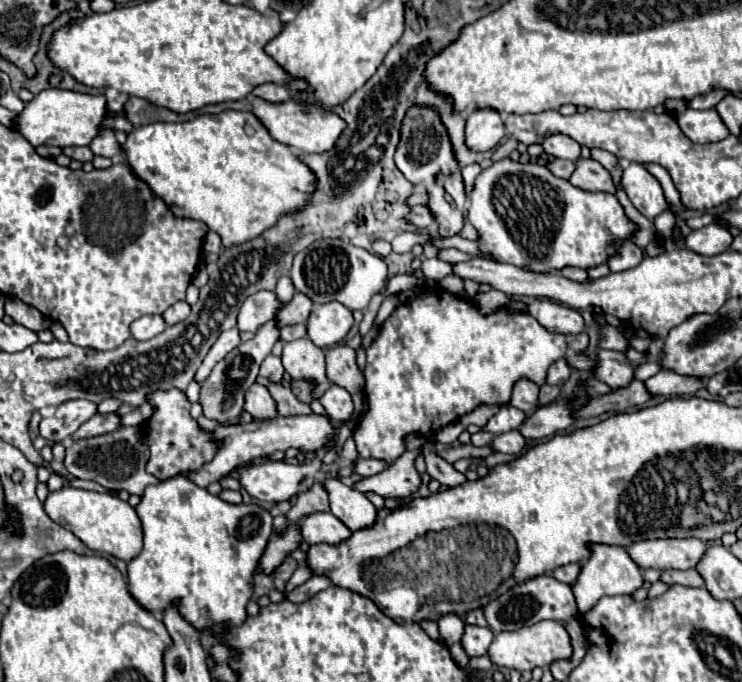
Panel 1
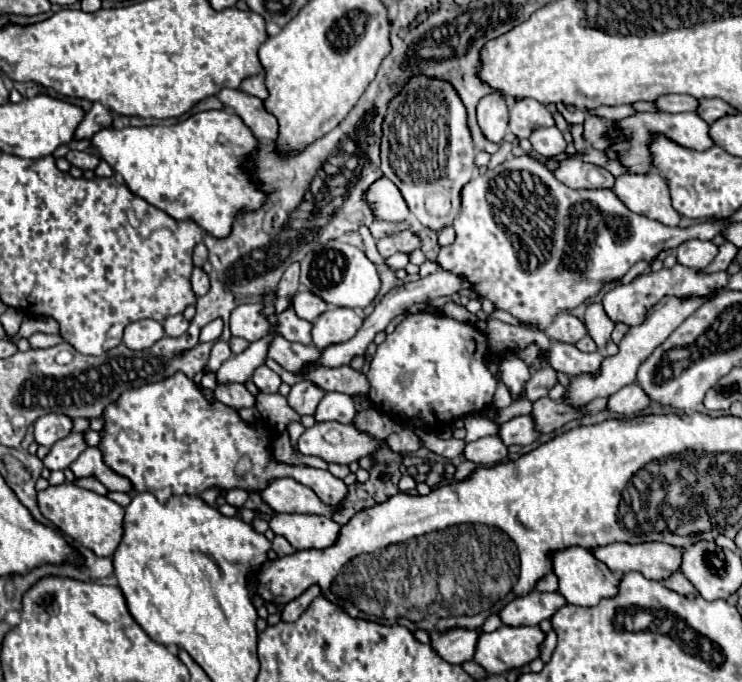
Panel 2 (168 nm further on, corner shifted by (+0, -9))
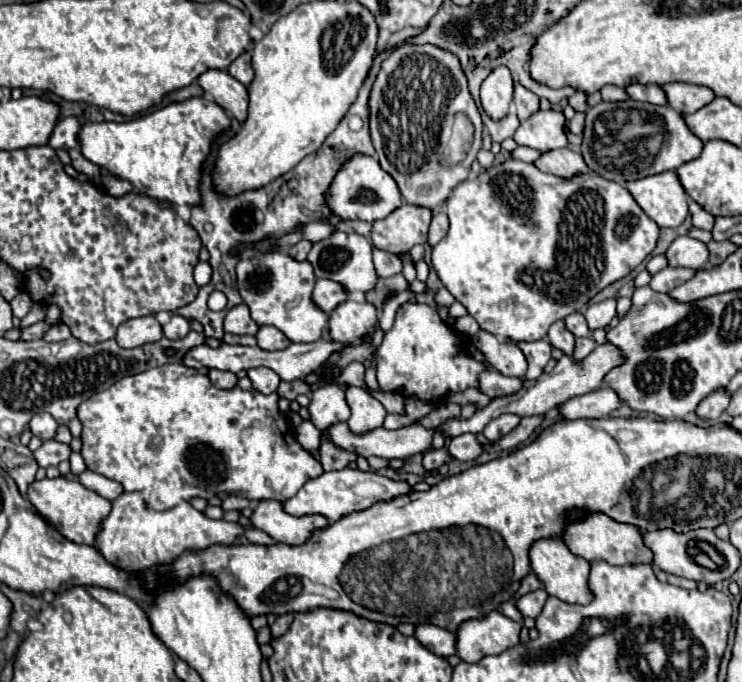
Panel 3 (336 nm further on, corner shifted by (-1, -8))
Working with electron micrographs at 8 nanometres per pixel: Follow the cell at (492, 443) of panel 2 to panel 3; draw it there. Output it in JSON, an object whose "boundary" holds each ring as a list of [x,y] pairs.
{"boundary":[[[462,433],[458,437],[452,437],[448,443],[448,451],[458,461],[474,461],[482,453],[482,445],[476,441],[472,433]]]}

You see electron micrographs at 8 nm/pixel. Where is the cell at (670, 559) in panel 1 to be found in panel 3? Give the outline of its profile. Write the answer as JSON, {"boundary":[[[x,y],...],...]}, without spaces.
{"boundary":[[[590,511],[574,521],[568,521],[562,537],[566,547],[586,561],[606,561],[610,565],[636,565],[636,563],[652,563],[652,551],[644,545],[640,531],[630,523],[618,523],[612,517],[606,517],[602,511]]]}

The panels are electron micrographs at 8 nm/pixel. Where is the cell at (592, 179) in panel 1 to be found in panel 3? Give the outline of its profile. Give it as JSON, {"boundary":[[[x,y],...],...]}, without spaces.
{"boundary":[[[568,147],[562,149],[552,149],[542,153],[534,165],[542,171],[542,173],[552,173],[558,177],[572,177],[576,173],[586,173],[588,167],[582,159],[582,155],[578,151],[572,151]]]}

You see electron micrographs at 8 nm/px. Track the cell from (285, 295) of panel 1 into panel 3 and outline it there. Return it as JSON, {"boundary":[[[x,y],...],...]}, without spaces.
{"boundary":[[[302,239],[302,241],[298,241],[288,253],[294,257],[294,259],[298,259],[298,261],[304,261],[306,257],[308,257],[308,253],[310,253],[310,247],[312,247],[312,243],[308,241],[308,239]]]}

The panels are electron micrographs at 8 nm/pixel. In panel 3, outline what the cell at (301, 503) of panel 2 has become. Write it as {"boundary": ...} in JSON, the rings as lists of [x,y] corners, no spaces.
{"boundary":[[[344,467],[340,471],[324,471],[320,477],[314,477],[304,483],[304,487],[288,501],[284,501],[284,509],[290,515],[310,515],[310,513],[320,513],[324,515],[330,523],[338,521],[340,517],[352,513],[352,511],[362,511],[372,507],[374,503],[380,501],[390,501],[394,497],[406,495],[412,491],[412,485],[406,481],[394,481],[388,477],[382,477],[374,471],[360,471],[352,467]]]}

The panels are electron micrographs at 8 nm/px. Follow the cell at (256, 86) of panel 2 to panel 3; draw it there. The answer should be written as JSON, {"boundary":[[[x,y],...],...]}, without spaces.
{"boundary":[[[246,49],[246,53],[242,53],[240,57],[236,57],[236,59],[230,63],[230,67],[228,67],[228,73],[230,73],[234,79],[238,79],[240,83],[244,83],[244,85],[248,85],[248,83],[252,81],[252,77],[254,77],[254,71],[252,71],[252,67],[250,67],[250,51],[252,51],[252,49]]]}

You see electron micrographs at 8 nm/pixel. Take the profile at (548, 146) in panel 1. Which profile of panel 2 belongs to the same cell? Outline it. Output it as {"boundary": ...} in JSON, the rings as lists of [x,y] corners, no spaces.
{"boundary":[[[537,128],[529,142],[533,144],[533,150],[537,150],[541,156],[557,156],[561,152],[565,152],[567,142],[563,138],[563,134],[559,132],[559,128]]]}

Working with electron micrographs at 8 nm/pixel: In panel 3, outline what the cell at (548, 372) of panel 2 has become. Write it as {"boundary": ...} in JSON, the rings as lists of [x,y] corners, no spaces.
{"boundary":[[[484,371],[478,375],[478,391],[488,395],[488,397],[500,397],[500,395],[510,395],[516,393],[522,387],[520,379],[514,377],[504,377],[498,371]]]}

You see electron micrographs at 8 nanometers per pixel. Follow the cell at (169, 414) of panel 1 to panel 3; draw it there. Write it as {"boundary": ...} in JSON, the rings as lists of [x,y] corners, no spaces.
{"boundary":[[[160,365],[144,373],[126,375],[110,389],[94,393],[90,401],[78,407],[82,421],[82,457],[86,467],[108,479],[118,481],[124,491],[142,493],[146,505],[164,511],[192,497],[210,499],[214,495],[240,495],[248,501],[278,499],[286,501],[312,477],[324,469],[302,445],[298,445],[292,423],[278,411],[278,393],[262,395],[258,391],[218,389],[206,375],[184,365]]]}

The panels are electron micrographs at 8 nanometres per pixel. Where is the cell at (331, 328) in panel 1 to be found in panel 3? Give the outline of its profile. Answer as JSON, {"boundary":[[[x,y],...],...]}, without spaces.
{"boundary":[[[354,292],[349,295],[348,301],[338,305],[330,313],[330,337],[334,341],[360,345],[368,335],[374,333],[378,323],[378,311],[372,303],[365,302],[365,293]]]}

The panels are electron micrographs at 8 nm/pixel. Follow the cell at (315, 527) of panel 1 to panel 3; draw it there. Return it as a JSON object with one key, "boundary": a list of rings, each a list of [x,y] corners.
{"boundary":[[[264,499],[254,505],[250,523],[254,525],[254,529],[268,533],[276,543],[286,545],[302,545],[314,529],[328,525],[326,517],[322,515],[310,517],[286,515],[286,511],[282,509],[282,501],[272,499]]]}

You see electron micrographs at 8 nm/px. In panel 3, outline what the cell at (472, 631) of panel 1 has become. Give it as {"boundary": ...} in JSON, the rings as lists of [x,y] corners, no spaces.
{"boundary":[[[416,625],[414,637],[434,655],[448,657],[456,653],[456,635],[448,629],[438,629],[436,625]]]}

